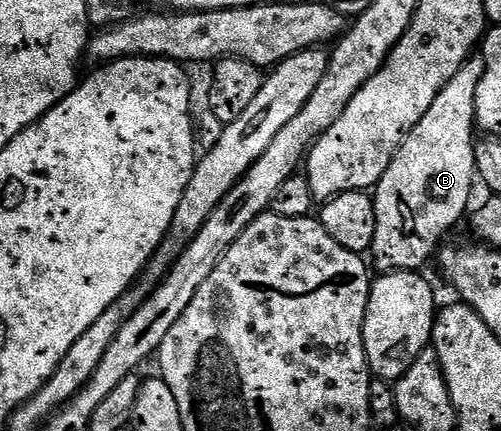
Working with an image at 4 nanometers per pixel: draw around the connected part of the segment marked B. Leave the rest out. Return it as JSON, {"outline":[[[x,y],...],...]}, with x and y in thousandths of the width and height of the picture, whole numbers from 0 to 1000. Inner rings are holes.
{"outline":[[[956,125],[936,130],[924,144],[924,153],[916,153],[916,162],[908,169],[908,181],[900,181],[900,190],[892,190],[892,200],[884,200],[884,209],[876,209],[874,223],[868,225],[868,237],[860,237],[860,255],[852,255],[852,265],[844,265],[844,274],[836,274],[836,283],[824,295],[820,311],[812,311],[812,320],[796,339],[796,348],[788,357],[780,385],[772,385],[764,413],[749,429],[749,443],[743,448],[745,476],[749,478],[749,552],[745,555],[741,578],[741,596],[745,594],[741,613],[754,633],[820,631],[846,624],[848,603],[860,601],[862,594],[866,601],[868,587],[882,564],[878,557],[884,555],[926,501],[930,508],[932,494],[940,483],[936,462],[944,455],[944,418],[948,427],[948,401],[952,394],[952,378],[948,376],[948,313],[944,316],[952,283],[952,267],[948,265],[948,209],[956,209],[956,188],[964,181],[966,169],[968,137]]]}

